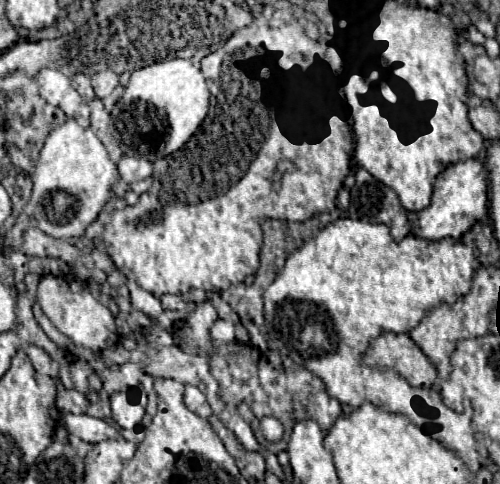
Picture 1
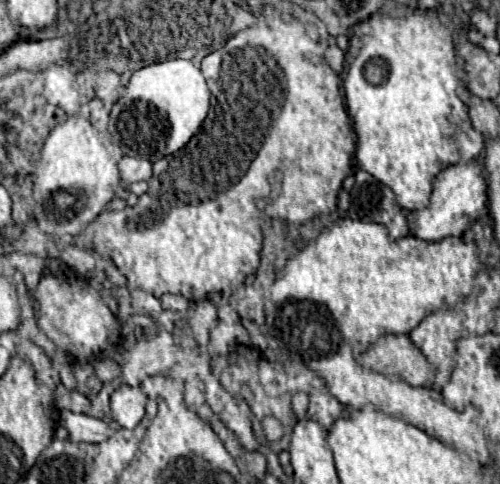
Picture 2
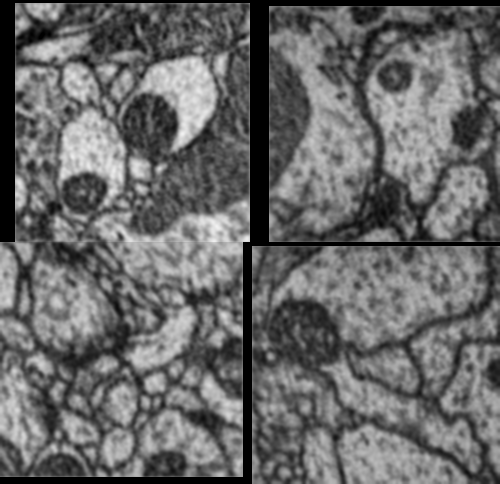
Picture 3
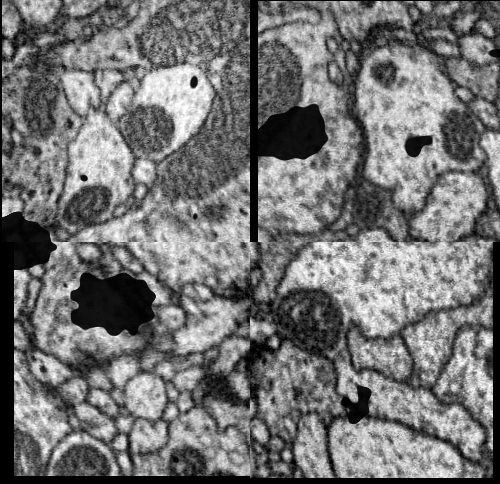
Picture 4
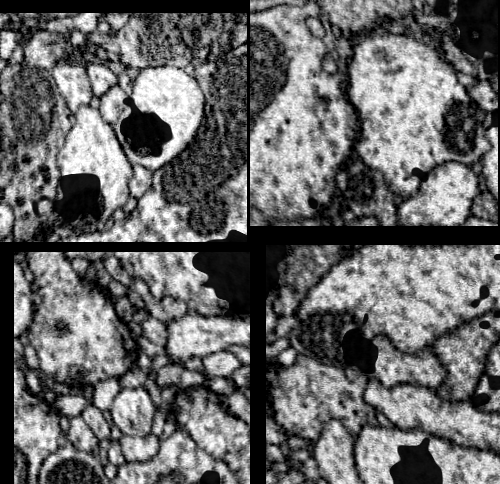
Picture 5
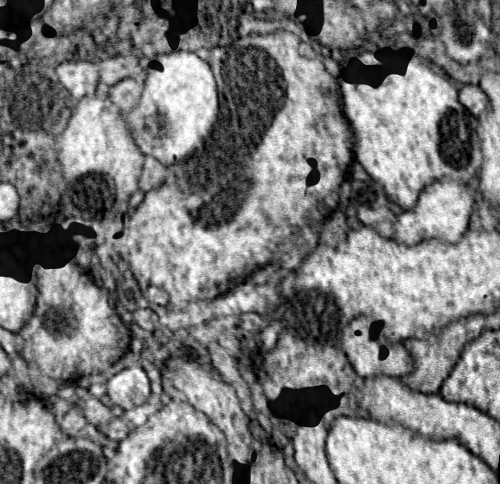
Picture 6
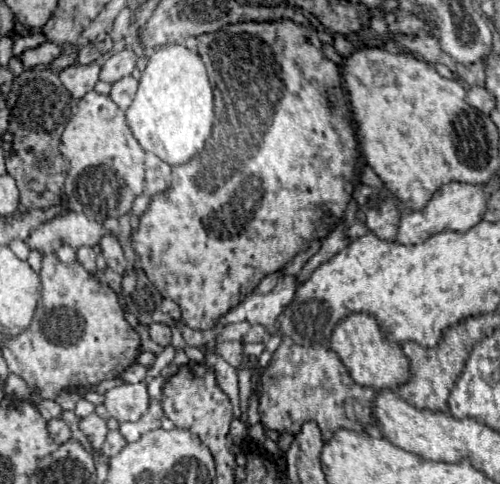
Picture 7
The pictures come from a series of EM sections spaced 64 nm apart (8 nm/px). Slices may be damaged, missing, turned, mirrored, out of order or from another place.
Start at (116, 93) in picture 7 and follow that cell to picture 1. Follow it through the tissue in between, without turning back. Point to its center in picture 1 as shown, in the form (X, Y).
(103, 83)

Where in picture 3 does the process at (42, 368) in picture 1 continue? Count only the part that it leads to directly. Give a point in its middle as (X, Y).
(16, 333)

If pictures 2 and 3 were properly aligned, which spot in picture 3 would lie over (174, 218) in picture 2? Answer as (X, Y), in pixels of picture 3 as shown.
(181, 224)

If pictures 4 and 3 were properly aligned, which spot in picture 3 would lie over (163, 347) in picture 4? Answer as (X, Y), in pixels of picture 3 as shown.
(139, 350)

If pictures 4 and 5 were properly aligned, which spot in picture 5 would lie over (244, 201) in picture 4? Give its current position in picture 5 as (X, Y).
(237, 211)

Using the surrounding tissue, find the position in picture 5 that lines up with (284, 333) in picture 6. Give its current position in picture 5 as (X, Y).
(302, 355)

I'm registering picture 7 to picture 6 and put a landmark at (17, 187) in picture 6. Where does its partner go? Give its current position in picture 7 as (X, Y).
(16, 180)

